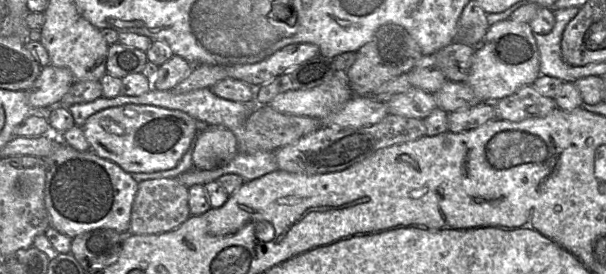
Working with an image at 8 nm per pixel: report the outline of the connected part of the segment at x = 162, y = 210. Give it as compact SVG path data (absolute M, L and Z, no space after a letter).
M176 177L143 180L132 204L129 234L159 234L179 227L191 215L188 199L188 188Z

